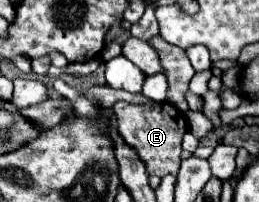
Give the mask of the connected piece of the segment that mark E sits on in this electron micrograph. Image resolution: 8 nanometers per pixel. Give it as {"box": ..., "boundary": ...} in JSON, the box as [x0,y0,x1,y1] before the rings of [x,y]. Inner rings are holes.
{"box":[114,101,188,175],"boundary":[[[126,101],[114,103],[114,115],[118,121],[118,133],[126,145],[130,145],[140,161],[146,165],[148,175],[168,175],[178,173],[180,169],[180,153],[182,153],[182,137],[188,131],[188,121],[184,115],[176,111],[172,105],[132,105]]]}

